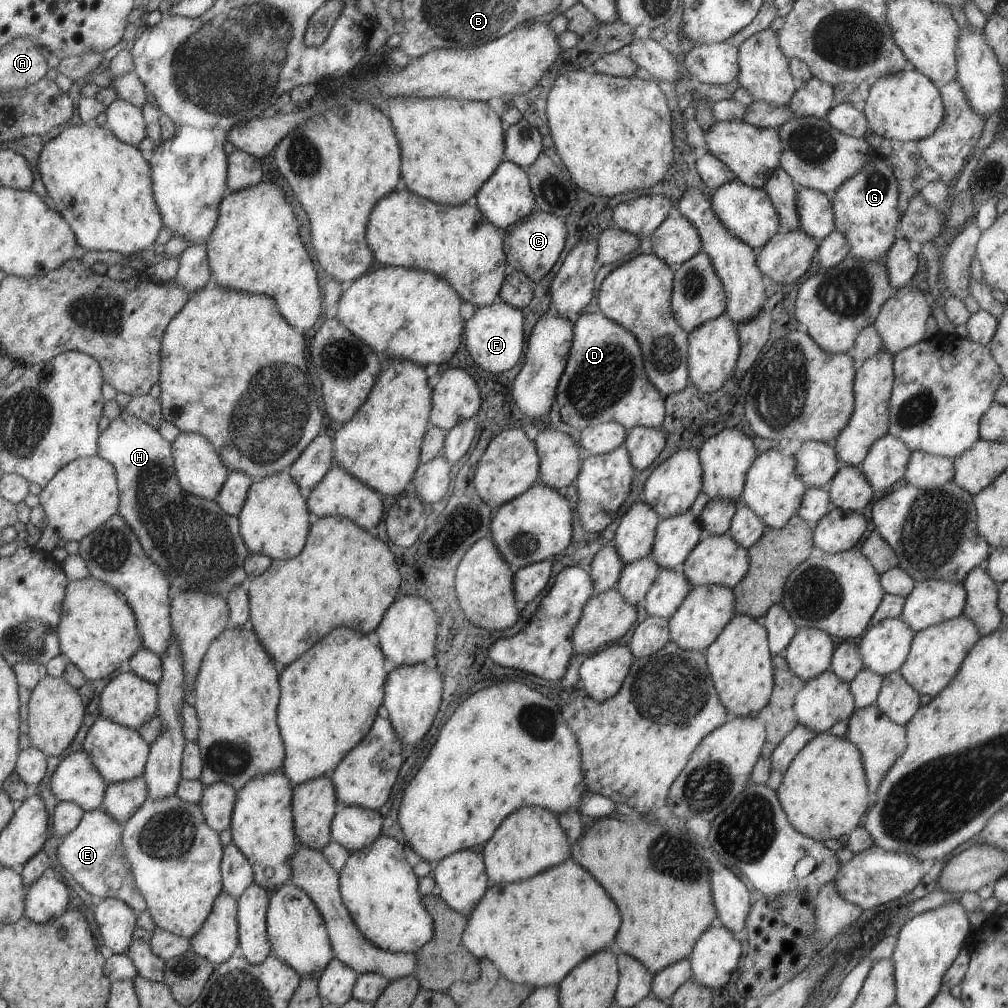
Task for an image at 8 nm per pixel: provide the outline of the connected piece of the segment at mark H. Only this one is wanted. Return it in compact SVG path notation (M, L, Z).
M121 409L116 417L110 418L109 426L99 434L97 445L97 455L107 460L115 470L119 492L118 515L137 536L145 556L165 572L172 591L203 590L219 594L225 599L231 588L246 585L249 578L243 570L243 562L249 552L239 534L238 518L225 515L217 502L181 490L175 476L171 444L159 435L158 430L153 430L145 422L139 421L139 418Z

